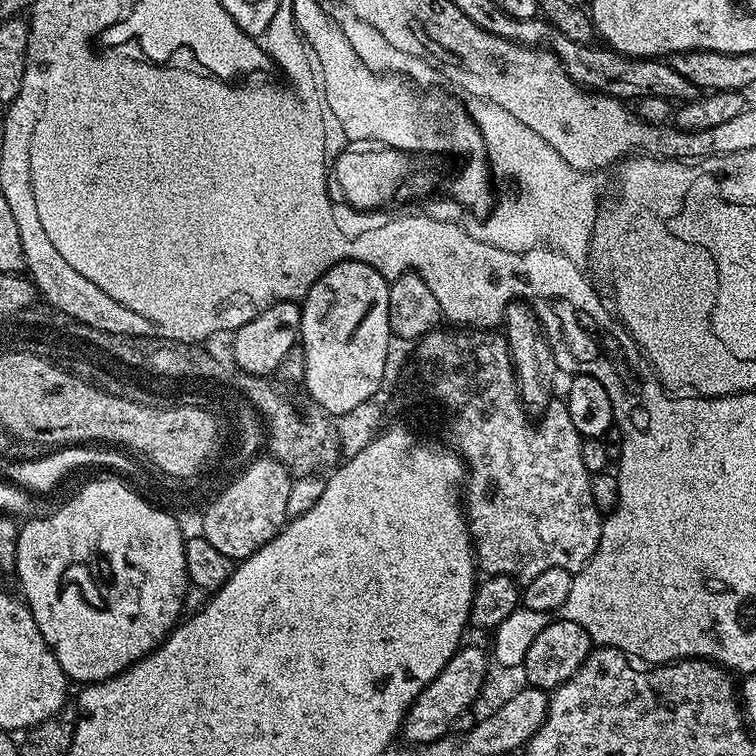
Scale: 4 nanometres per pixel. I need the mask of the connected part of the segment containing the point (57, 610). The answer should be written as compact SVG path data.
M92 480L73 500L68 500L57 512L44 516L41 520L32 520L20 529L18 538L18 554L16 555L15 579L20 579L19 591L27 604L30 614L34 614L34 622L38 622L38 630L42 630L42 638L46 638L46 646L58 658L58 666L68 675L69 681L76 680L84 686L106 682L110 677L124 672L132 664L139 665L140 659L150 654L165 638L172 633L184 612L184 595L188 589L188 571L186 570L186 554L184 542L186 532L180 529L171 511L149 503L127 483L116 480Z

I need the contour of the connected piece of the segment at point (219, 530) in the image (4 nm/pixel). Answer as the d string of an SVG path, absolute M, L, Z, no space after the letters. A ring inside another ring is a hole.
M264 454L236 472L204 512L202 534L210 546L234 562L246 559L279 534L286 523L286 502L293 477L279 460Z

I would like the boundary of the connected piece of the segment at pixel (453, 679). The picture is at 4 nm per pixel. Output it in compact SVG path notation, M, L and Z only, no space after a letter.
M461 647L460 651L450 658L450 662L446 662L442 674L438 674L438 678L434 678L434 682L430 682L430 686L426 686L426 690L422 690L418 698L414 698L402 725L403 739L406 738L417 746L423 746L433 744L435 740L447 736L451 732L454 718L469 711L478 698L489 667L490 656L487 651L484 653L480 648Z

